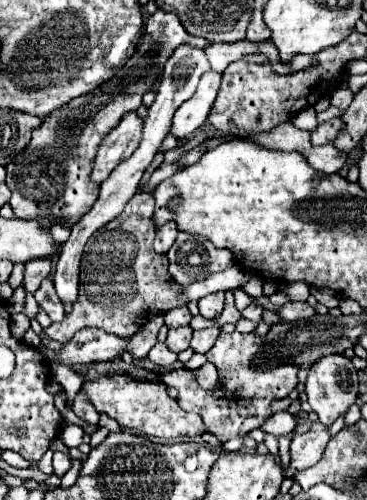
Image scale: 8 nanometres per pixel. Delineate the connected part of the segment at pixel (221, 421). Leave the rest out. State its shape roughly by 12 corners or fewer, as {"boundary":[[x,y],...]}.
{"boundary":[[220,334],[206,358],[220,384],[202,390],[184,370],[160,380],[222,444],[260,428],[298,368],[254,374],[262,338]]}

